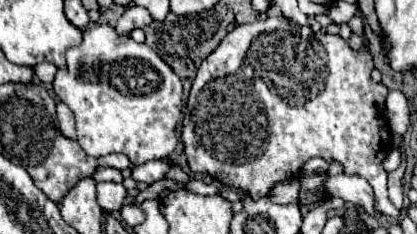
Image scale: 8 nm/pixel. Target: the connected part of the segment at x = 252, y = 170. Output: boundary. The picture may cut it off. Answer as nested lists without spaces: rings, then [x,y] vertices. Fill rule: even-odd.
[[[269,16],[265,20],[255,20],[255,22],[249,22],[249,24],[235,26],[219,42],[219,46],[205,58],[205,62],[201,62],[197,76],[193,80],[193,88],[191,88],[191,94],[189,94],[189,100],[187,100],[187,112],[185,112],[185,120],[183,120],[183,132],[181,132],[181,140],[183,140],[183,146],[185,146],[185,156],[187,156],[189,168],[195,174],[209,174],[211,178],[215,178],[223,186],[245,190],[251,198],[263,198],[263,196],[269,194],[269,190],[273,190],[273,186],[277,186],[277,182],[299,178],[299,172],[309,158],[319,156],[319,158],[325,158],[325,160],[337,160],[345,166],[345,174],[359,174],[359,176],[369,180],[369,184],[373,186],[373,192],[375,192],[375,208],[381,214],[399,218],[399,210],[387,198],[387,172],[381,166],[383,158],[391,152],[391,138],[389,138],[387,122],[379,112],[379,104],[385,102],[385,96],[387,96],[389,90],[383,84],[377,84],[377,82],[371,80],[373,68],[375,66],[373,66],[373,59],[369,52],[353,52],[341,36],[313,32],[309,26],[297,26],[295,22],[289,22],[283,16],[281,18]]]

